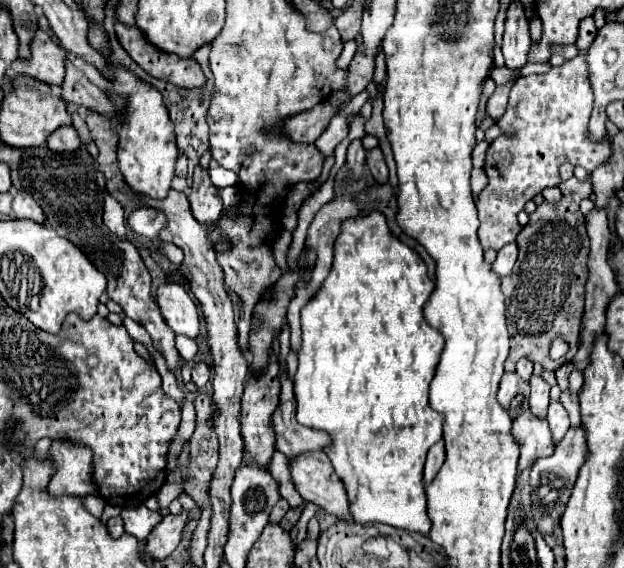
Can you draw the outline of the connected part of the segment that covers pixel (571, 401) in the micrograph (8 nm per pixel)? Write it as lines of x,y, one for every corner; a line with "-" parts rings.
562,391
562,397
560,397
564,409
568,411
570,415
570,423
572,427
578,427
580,425
580,409
578,409
578,395
570,395
568,391

